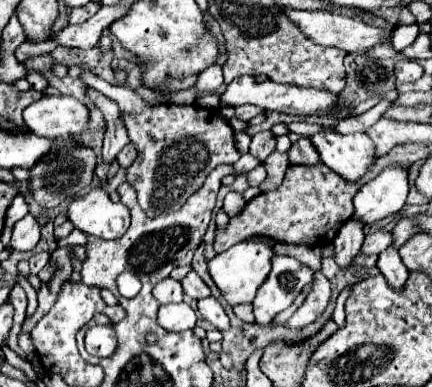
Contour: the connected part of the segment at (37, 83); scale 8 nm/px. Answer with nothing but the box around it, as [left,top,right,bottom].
[26,70,48,92]

